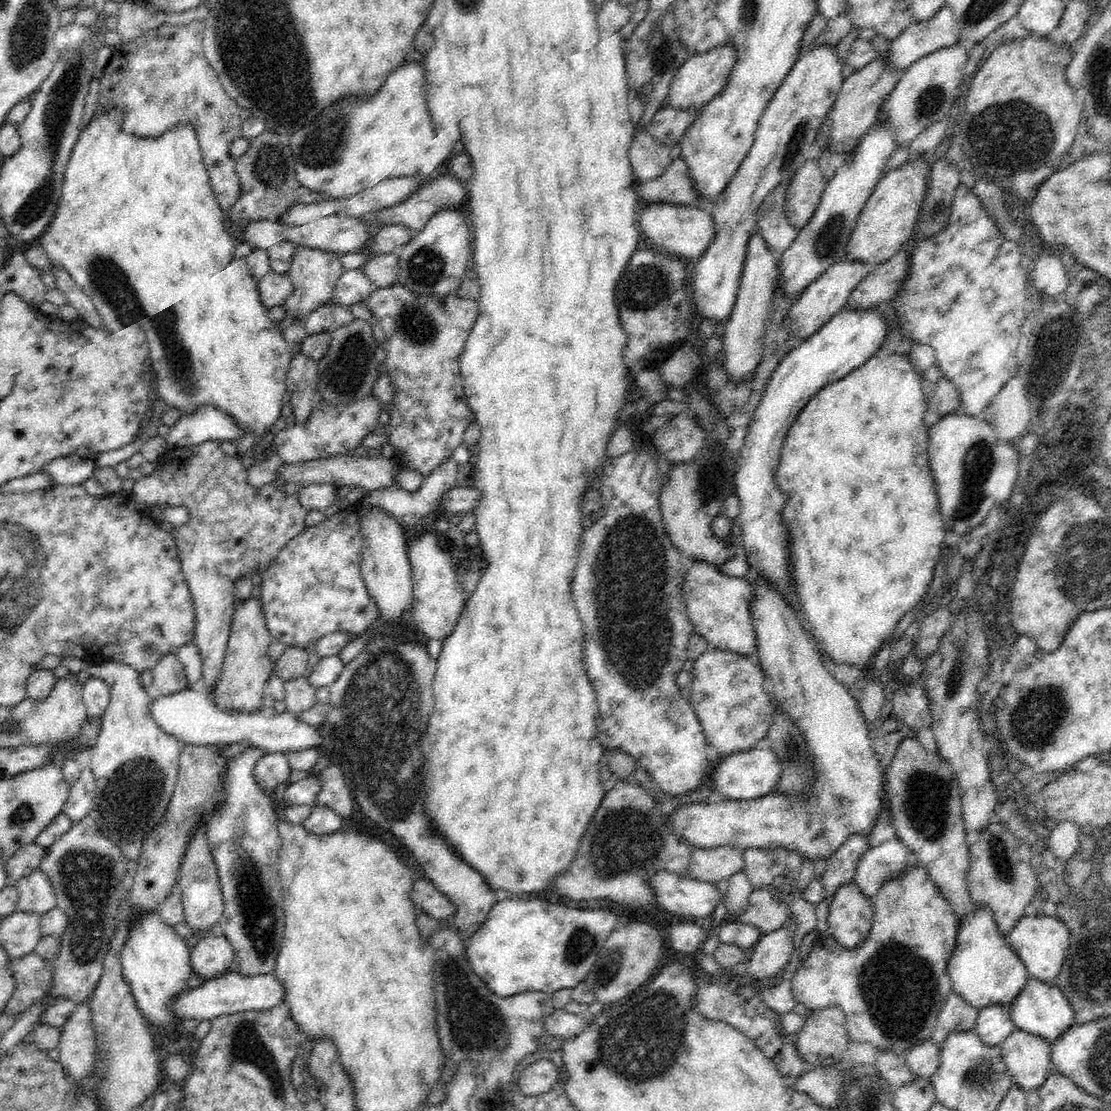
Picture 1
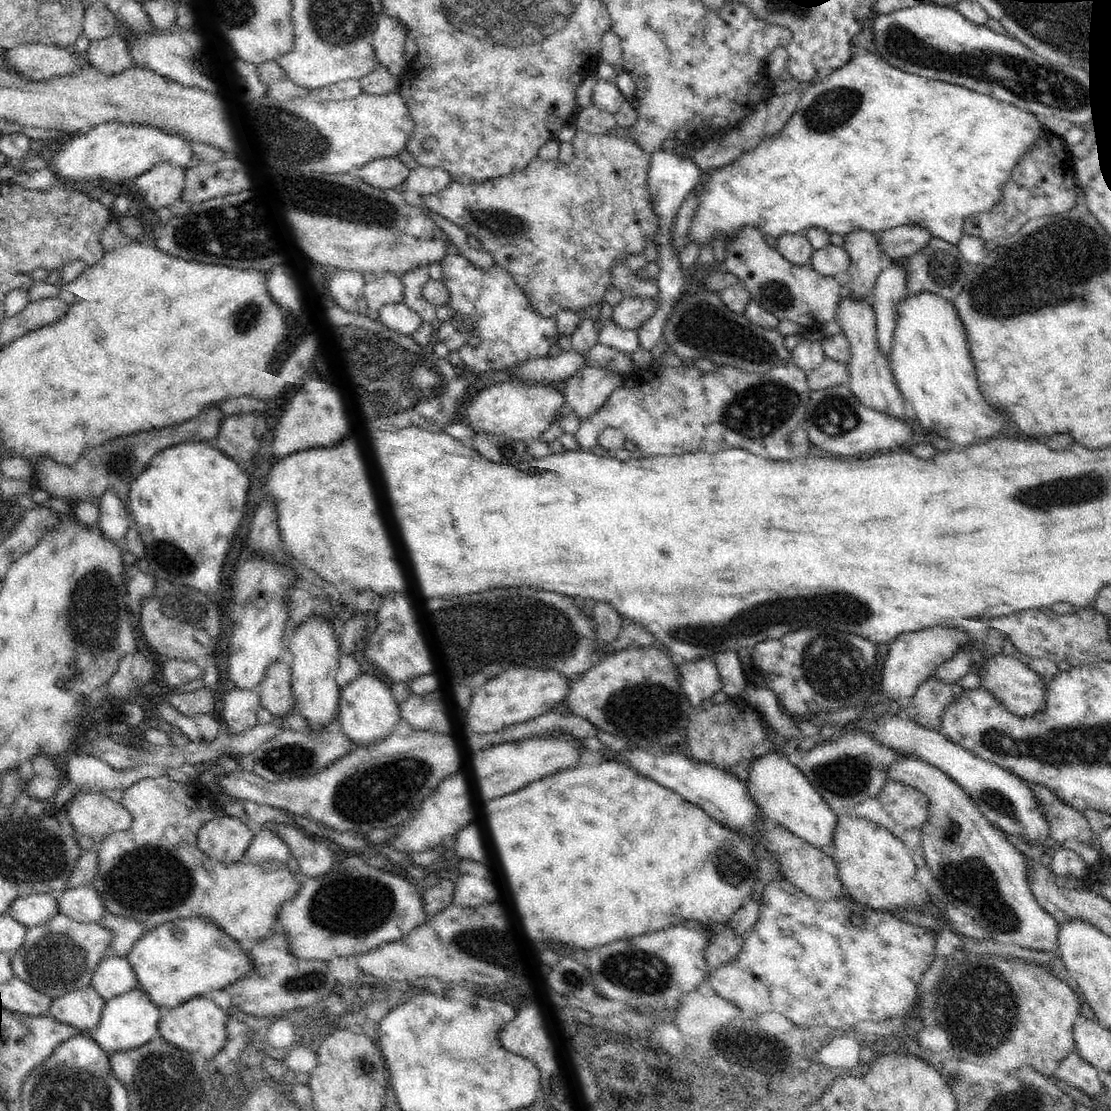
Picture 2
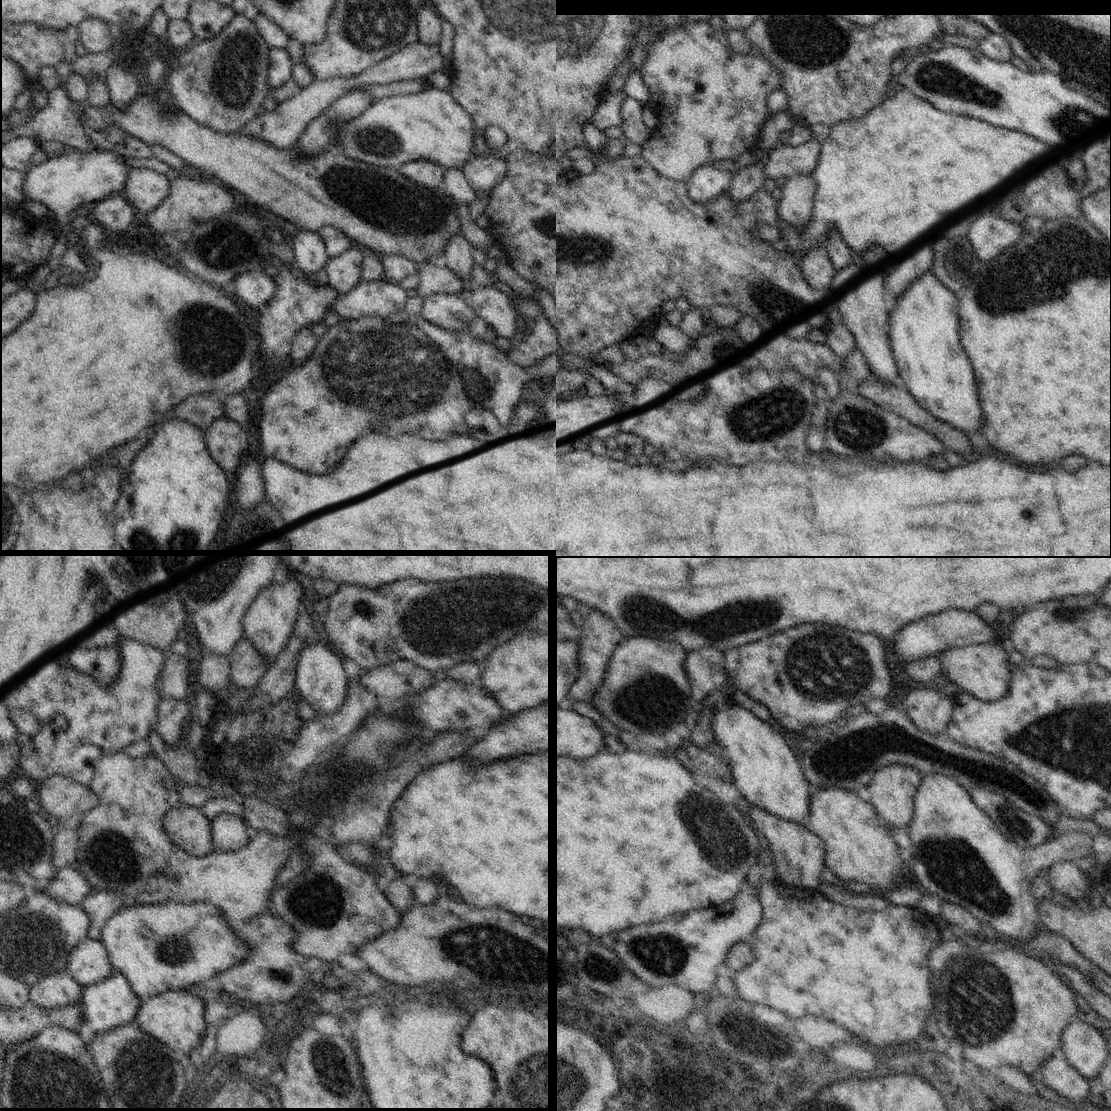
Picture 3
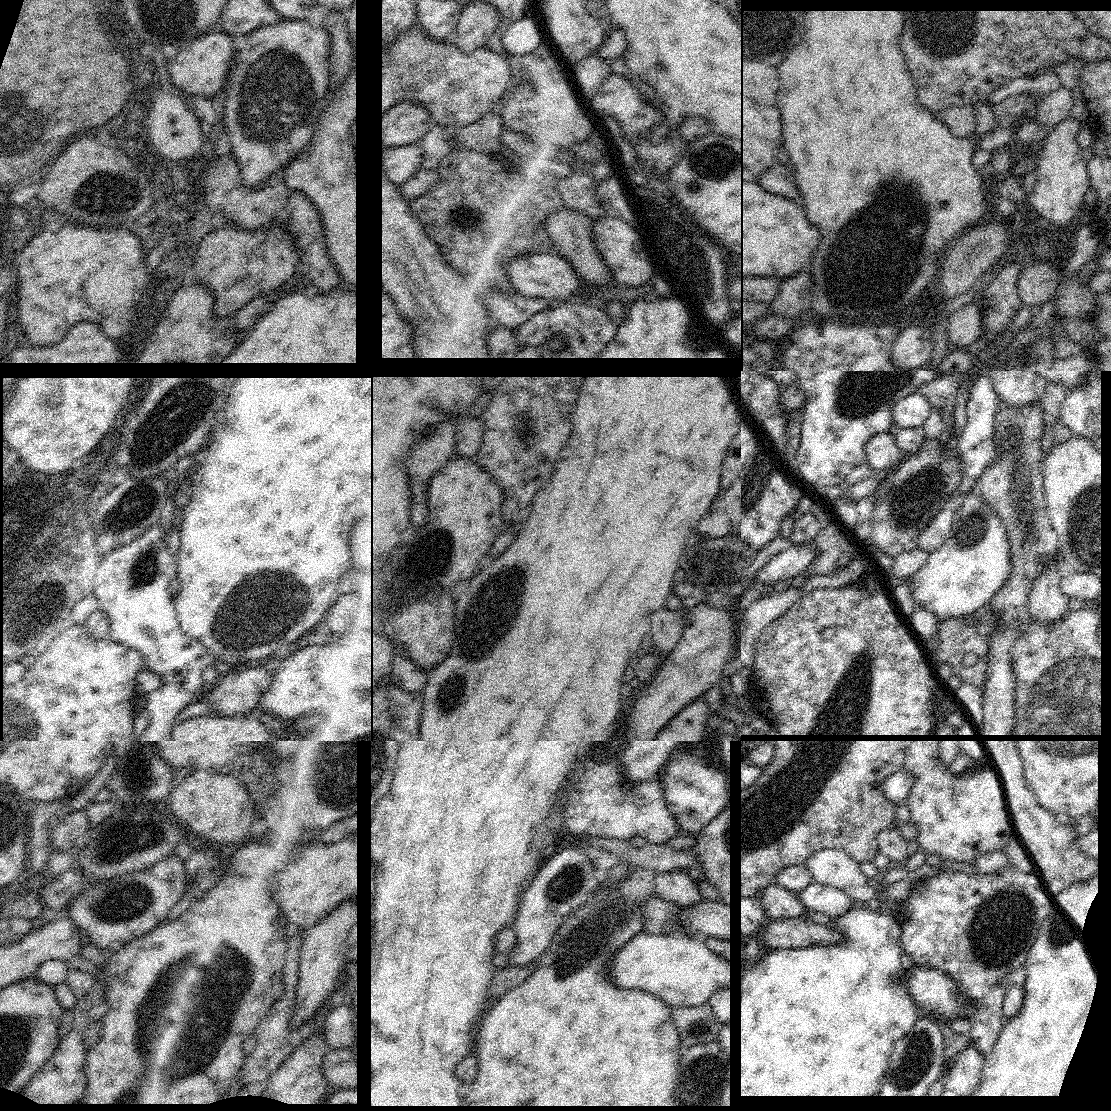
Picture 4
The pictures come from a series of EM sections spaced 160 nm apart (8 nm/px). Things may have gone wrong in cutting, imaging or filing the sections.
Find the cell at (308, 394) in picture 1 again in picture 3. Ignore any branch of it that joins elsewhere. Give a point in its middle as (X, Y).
(401, 375)

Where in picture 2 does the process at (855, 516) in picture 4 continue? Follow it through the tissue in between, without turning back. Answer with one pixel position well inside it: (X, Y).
(387, 289)

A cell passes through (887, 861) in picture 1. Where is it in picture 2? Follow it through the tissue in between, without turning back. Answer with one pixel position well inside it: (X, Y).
(268, 847)

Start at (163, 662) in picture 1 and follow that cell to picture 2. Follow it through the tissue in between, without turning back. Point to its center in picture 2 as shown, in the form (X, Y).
(386, 172)

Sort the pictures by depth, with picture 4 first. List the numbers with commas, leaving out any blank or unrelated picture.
4, 3, 2, 1

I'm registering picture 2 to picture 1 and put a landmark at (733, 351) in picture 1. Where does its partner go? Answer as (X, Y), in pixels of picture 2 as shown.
(759, 728)

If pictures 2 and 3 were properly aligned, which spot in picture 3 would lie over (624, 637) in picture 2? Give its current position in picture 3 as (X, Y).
(619, 627)

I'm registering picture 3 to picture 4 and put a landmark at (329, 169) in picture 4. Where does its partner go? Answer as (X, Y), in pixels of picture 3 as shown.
(250, 870)

